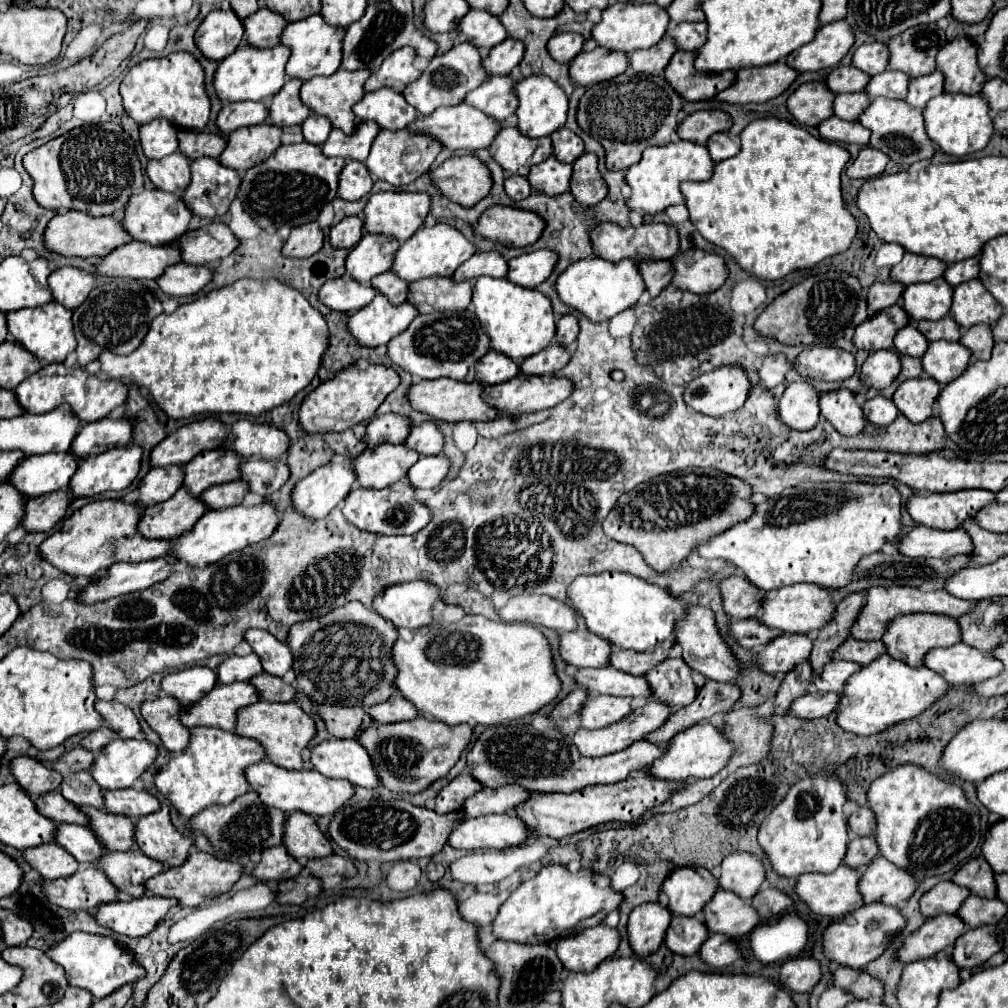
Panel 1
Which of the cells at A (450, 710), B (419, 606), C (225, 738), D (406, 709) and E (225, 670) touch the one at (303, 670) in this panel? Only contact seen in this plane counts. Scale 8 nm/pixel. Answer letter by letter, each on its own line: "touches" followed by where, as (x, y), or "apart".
A: touches (395, 666)
B: touches (384, 618)
C: apart
D: touches (381, 701)
E: apart

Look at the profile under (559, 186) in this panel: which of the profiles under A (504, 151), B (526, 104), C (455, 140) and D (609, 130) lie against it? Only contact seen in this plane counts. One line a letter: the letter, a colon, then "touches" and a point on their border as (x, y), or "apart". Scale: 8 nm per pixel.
A: touches (538, 163)
B: apart
C: apart
D: apart

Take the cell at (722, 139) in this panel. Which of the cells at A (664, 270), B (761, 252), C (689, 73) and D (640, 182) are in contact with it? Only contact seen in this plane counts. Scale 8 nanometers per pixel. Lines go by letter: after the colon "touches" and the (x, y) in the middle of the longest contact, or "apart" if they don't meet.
A: apart
B: touches (734, 155)
C: apart
D: touches (709, 154)

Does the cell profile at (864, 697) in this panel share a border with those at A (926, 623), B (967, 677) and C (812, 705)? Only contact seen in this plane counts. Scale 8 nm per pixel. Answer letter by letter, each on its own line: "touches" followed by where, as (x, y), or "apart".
A: touches (902, 661)
B: touches (938, 674)
C: touches (836, 703)

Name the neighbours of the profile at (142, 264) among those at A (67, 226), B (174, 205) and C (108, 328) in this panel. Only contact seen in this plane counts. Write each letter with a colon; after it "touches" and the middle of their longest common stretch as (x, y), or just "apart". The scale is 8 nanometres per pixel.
A: touches (117, 247)
B: touches (154, 245)
C: touches (126, 277)

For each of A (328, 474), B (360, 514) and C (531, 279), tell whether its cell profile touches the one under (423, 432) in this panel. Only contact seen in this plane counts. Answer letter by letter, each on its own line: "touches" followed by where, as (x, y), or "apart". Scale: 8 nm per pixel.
A: apart
B: apart
C: apart

